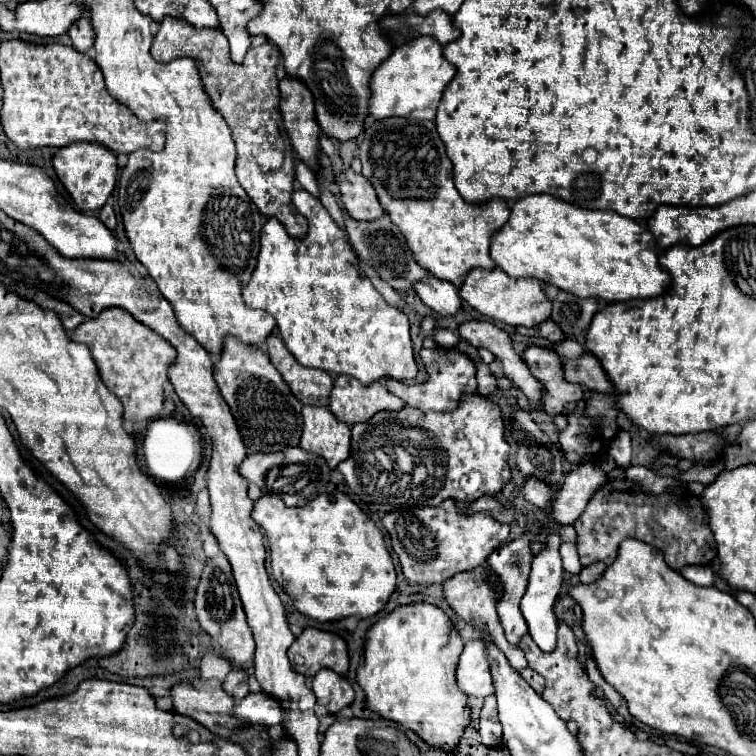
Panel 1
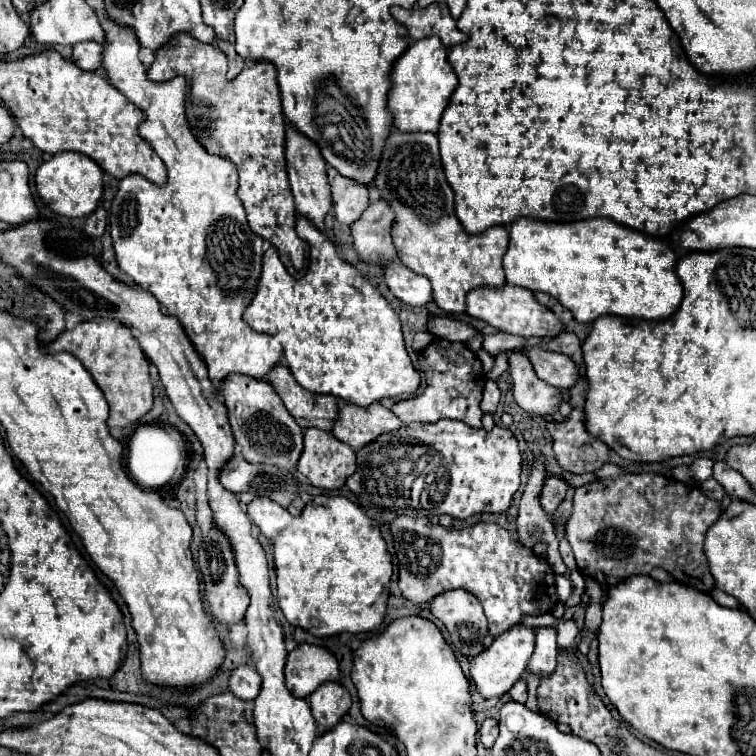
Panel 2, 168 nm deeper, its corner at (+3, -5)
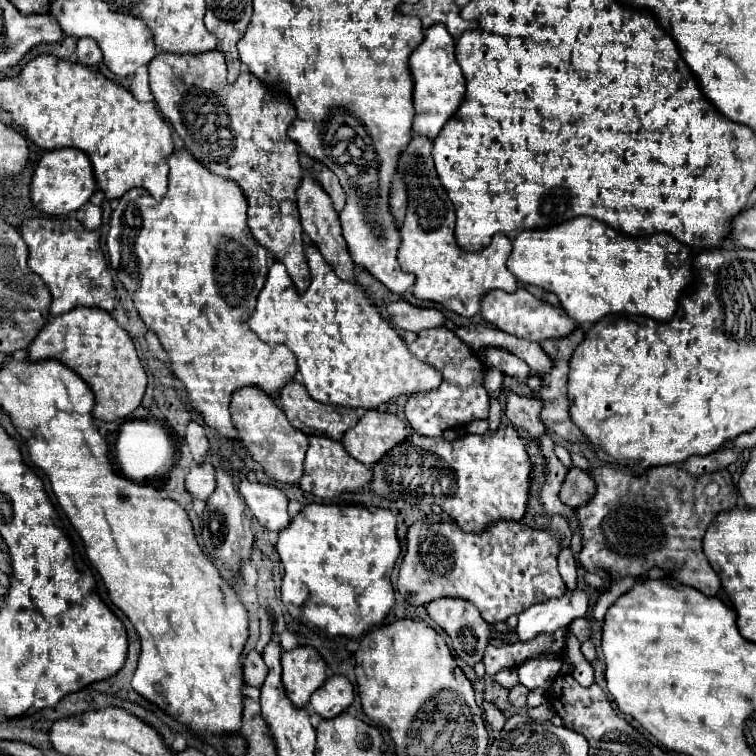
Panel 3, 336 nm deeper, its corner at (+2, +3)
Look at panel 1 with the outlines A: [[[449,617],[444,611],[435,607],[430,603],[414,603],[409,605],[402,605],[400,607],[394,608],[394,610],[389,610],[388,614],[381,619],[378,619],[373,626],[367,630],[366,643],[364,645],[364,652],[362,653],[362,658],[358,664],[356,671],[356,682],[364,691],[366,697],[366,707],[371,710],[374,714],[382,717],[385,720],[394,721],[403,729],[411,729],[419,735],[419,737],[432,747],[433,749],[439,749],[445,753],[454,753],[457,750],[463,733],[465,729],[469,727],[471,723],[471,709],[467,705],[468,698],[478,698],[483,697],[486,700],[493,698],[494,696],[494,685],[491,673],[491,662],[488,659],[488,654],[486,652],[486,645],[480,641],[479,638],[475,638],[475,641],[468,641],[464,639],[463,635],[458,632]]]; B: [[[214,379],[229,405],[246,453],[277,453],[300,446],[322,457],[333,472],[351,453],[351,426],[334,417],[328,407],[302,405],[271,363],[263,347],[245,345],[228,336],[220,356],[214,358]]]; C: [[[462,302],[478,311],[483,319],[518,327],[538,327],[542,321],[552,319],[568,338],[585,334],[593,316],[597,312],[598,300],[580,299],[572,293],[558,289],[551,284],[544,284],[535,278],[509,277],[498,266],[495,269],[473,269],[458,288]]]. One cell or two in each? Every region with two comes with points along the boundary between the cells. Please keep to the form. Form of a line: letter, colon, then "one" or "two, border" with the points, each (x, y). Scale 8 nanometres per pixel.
A: two, border (465, 640), (457, 661), (455, 678), (457, 685), (468, 697)
B: two, border (304, 405), (301, 410), (303, 426), (299, 440), (300, 445)
C: two, border (543, 283), (541, 285), (542, 291), (551, 304), (550, 317)

